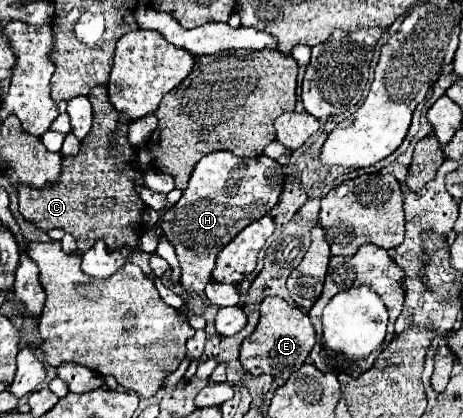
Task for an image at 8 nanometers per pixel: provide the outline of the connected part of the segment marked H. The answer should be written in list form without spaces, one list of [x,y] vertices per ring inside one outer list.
[[[232,152],[204,156],[190,178],[182,198],[162,216],[162,232],[176,248],[182,268],[180,284],[188,294],[202,294],[210,282],[216,256],[240,230],[268,214],[282,194],[282,166],[266,156],[236,158]]]

